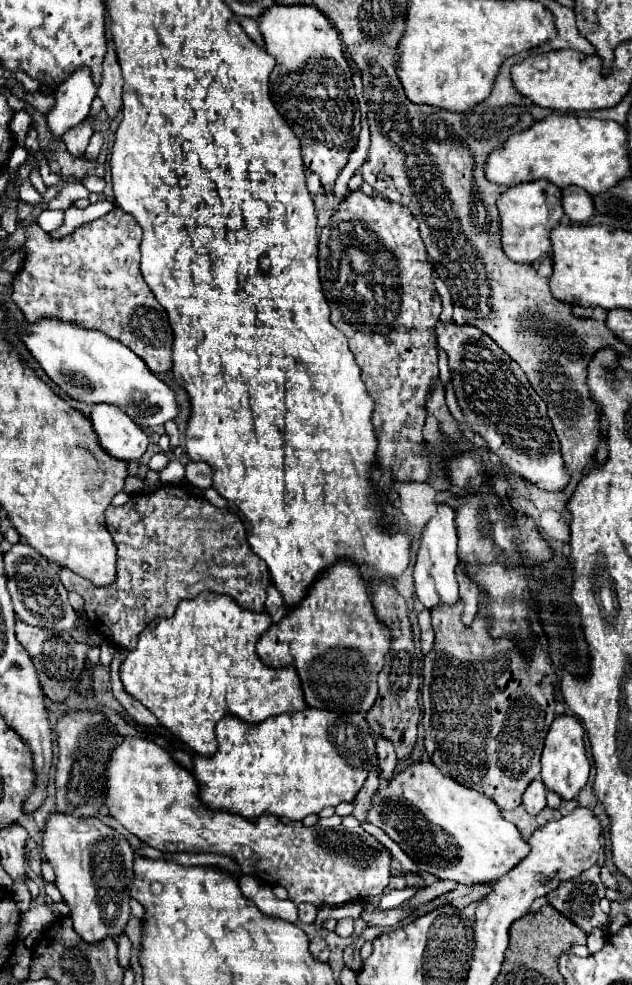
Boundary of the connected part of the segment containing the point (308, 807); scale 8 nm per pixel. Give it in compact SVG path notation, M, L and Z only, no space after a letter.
M307 707L299 713L269 717L257 725L249 725L233 715L227 715L217 723L217 743L219 751L213 757L195 755L193 759L193 775L199 783L201 799L205 805L243 815L247 819L271 813L299 821L311 813L319 813L323 807L337 807L341 801L353 803L355 795L367 781L369 771L377 765L375 739L361 713L339 715Z

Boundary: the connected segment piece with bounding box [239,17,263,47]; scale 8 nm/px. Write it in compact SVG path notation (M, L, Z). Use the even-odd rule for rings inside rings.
M241 17L241 21L239 21L239 25L243 27L243 31L259 45L259 47L263 47L263 37L259 35L259 27L257 27L257 21L255 19L247 19L247 17Z

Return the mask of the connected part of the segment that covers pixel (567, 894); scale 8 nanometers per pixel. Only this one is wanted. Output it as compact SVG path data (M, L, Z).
M593 865L591 869L595 871L585 871L583 875L561 883L547 895L549 905L581 927L587 935L593 929L605 925L609 919L599 907L599 901L605 895L605 887L599 879L599 867Z

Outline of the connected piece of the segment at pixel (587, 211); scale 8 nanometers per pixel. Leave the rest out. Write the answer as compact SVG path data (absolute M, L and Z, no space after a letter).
M565 187L563 191L563 211L565 215L575 223L585 223L593 215L591 207L591 195L583 191L581 187Z

